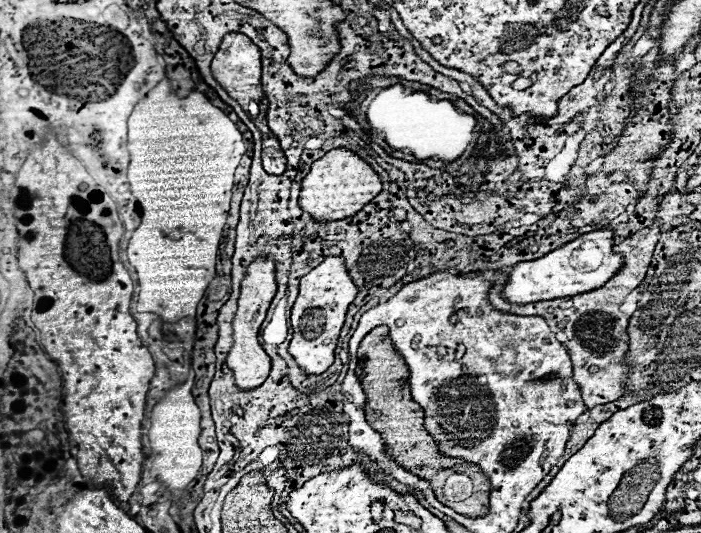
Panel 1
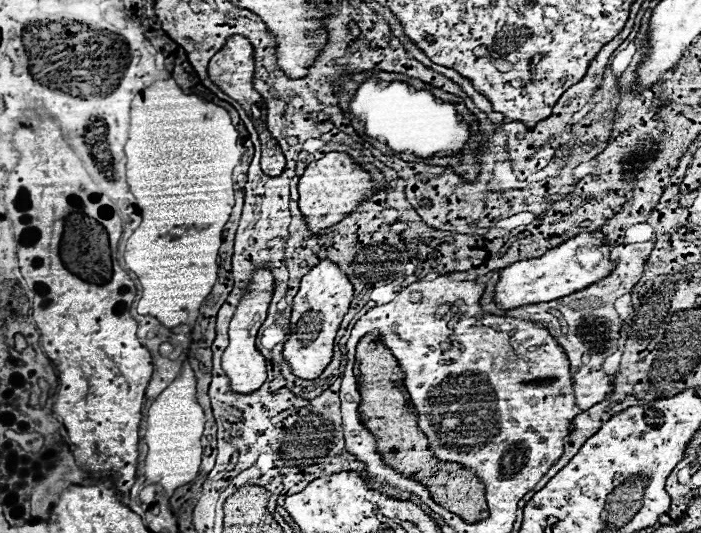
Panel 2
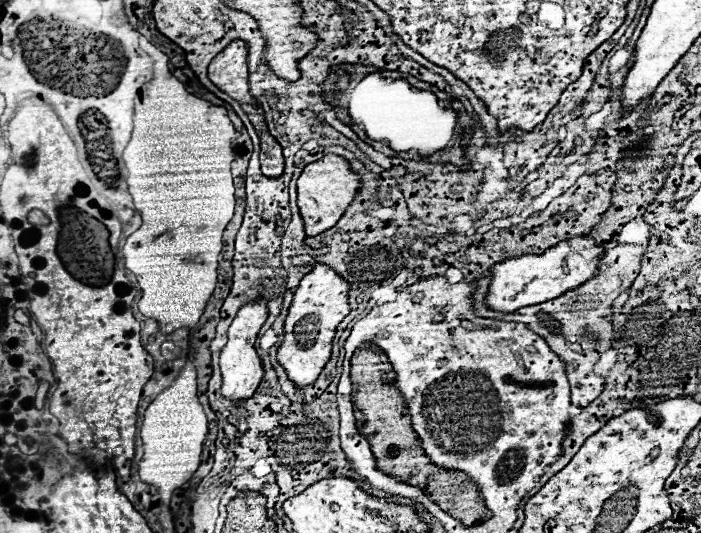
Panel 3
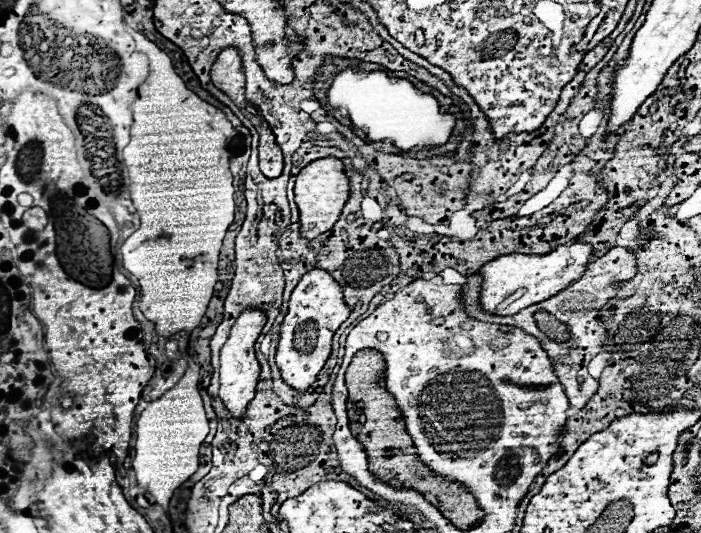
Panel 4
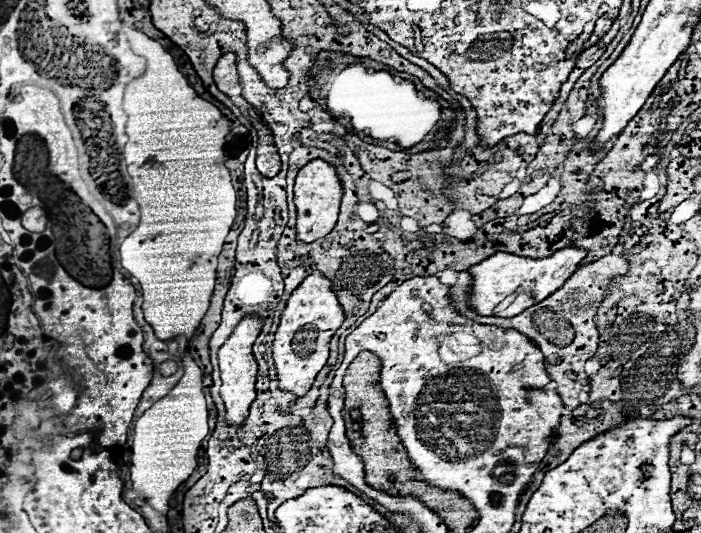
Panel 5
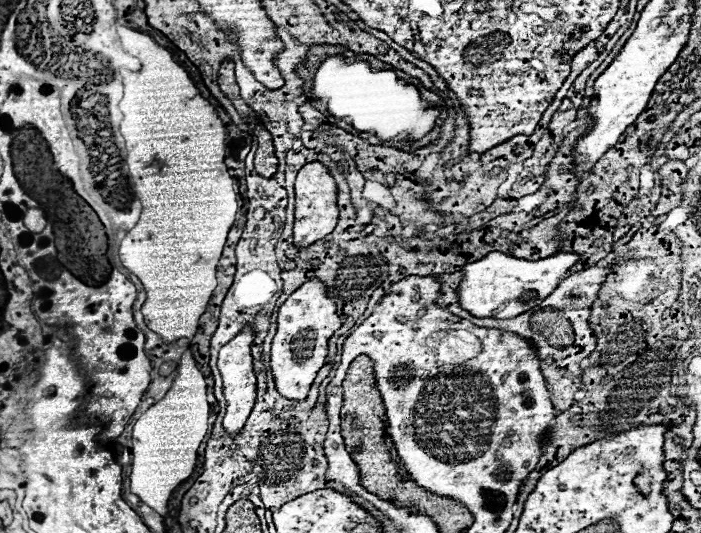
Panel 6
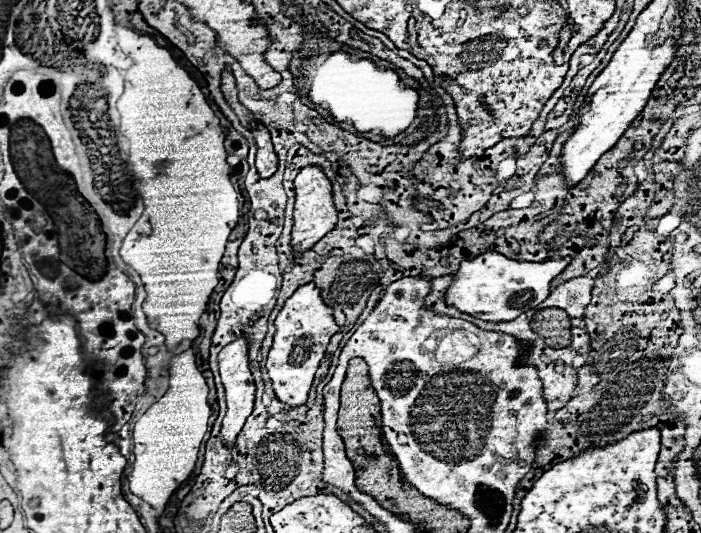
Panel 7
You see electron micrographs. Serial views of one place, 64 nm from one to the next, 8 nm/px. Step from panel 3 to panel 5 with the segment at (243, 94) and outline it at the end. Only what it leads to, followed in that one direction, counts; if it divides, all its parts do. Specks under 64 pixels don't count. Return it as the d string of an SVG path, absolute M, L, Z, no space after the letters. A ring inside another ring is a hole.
M232 52L224 54L218 60L214 68L214 82L226 96L230 96L230 100L242 110L242 114L248 116L250 104L242 98L242 86L238 84L238 72L236 72L236 56Z

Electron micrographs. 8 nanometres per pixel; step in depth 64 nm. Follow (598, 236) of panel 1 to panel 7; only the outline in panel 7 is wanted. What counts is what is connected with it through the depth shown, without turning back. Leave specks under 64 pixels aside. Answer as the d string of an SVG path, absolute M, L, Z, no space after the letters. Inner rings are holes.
M494 250L484 252L472 260L460 262L460 270L452 274L452 282L446 290L446 306L454 306L464 314L486 322L508 322L544 302L550 294L550 282L570 264L570 260L572 258L520 262Z

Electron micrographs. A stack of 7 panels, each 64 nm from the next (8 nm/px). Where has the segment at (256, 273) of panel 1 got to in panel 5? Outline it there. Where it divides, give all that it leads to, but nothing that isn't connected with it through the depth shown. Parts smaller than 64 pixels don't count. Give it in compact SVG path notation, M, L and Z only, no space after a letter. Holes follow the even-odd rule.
M246 316L238 328L234 330L234 334L224 342L224 346L218 350L218 360L220 360L220 376L222 376L222 388L220 388L220 396L226 404L226 422L228 426L240 426L244 424L244 420L248 418L248 408L256 398L256 360L252 356L252 344L258 338L262 328L262 320L258 316Z

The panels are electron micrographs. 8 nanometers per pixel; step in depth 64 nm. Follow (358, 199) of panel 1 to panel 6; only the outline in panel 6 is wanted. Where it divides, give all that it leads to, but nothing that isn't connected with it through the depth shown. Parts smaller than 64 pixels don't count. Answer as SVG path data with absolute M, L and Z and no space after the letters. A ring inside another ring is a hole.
M320 162L302 166L296 176L296 210L294 210L294 246L306 248L312 242L328 236L336 228L338 206L336 206L336 182L328 174L328 168Z

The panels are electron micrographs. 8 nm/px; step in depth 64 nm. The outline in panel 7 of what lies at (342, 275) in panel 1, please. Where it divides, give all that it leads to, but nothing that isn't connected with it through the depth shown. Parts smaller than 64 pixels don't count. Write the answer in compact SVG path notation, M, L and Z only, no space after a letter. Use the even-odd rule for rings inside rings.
M314 284L300 286L284 302L280 314L274 320L274 326L276 326L276 336L266 358L266 368L272 380L276 398L288 404L290 408L296 408L306 404L308 390L312 386L318 364L324 358L324 352L332 334L336 334L340 326L334 322L332 308L322 302L320 290Z

